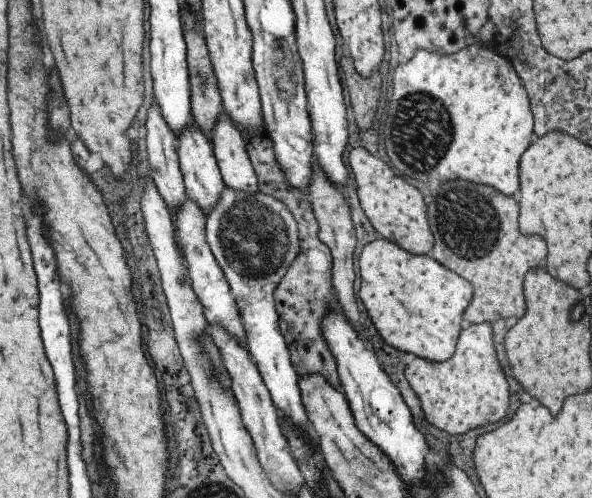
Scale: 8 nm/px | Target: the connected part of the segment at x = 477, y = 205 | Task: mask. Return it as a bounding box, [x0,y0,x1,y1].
[426,182,545,325]

